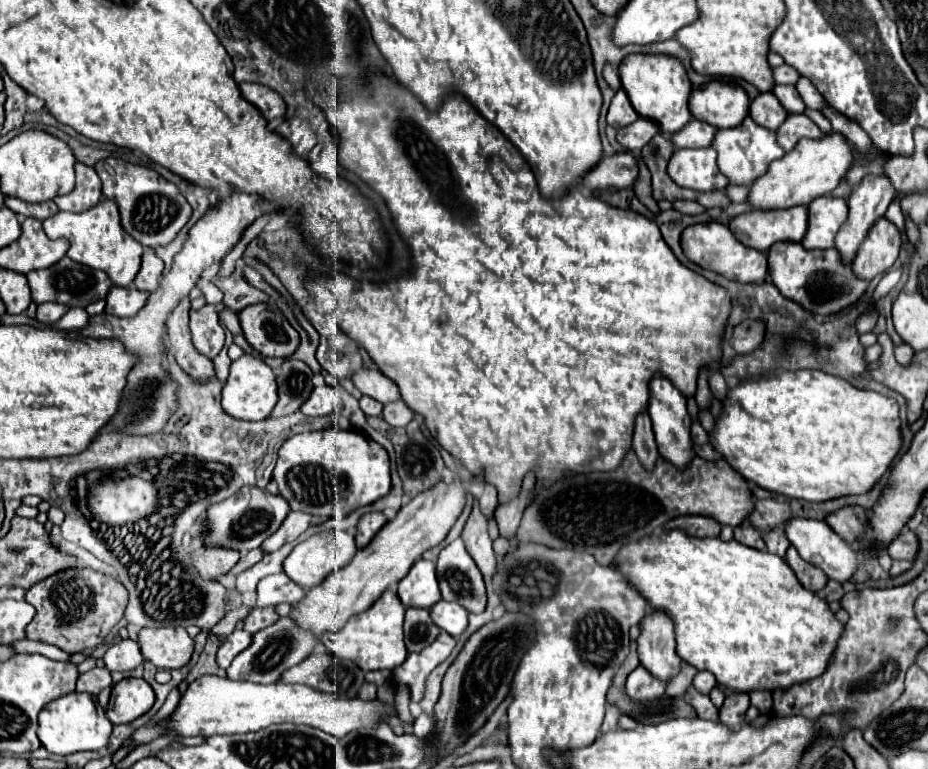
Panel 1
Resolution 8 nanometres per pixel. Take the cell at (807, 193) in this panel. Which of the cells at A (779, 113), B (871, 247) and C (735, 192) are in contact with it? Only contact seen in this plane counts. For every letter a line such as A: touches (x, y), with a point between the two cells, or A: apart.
A: apart
B: apart
C: touches (747, 193)

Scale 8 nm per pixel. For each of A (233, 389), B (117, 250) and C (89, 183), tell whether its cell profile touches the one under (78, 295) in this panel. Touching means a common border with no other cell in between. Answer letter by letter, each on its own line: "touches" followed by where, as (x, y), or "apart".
A: apart
B: touches (91, 267)
C: apart

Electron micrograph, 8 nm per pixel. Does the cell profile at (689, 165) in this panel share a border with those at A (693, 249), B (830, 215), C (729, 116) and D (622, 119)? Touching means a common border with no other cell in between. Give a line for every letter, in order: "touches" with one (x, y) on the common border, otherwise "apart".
A: apart
B: apart
C: apart
D: apart

